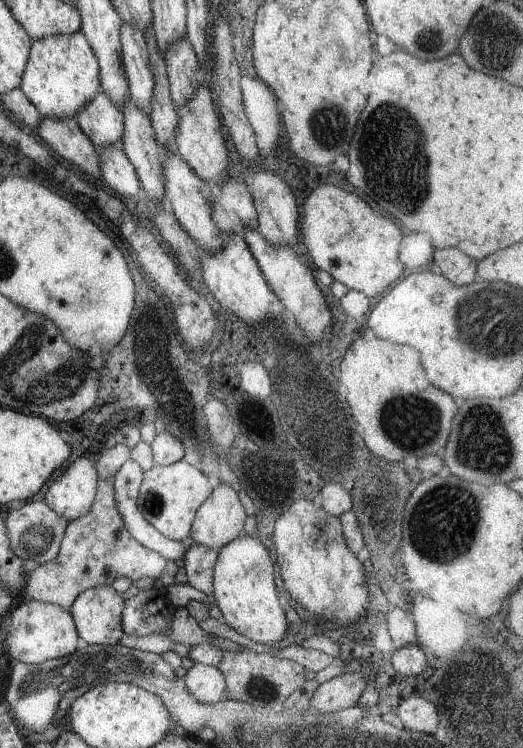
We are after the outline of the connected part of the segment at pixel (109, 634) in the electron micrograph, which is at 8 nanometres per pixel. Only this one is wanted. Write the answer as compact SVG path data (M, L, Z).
M96 586L89 588L78 595L74 604L70 607L78 636L86 640L89 645L120 645L120 640L125 637L122 630L122 609L124 601L122 595L110 586Z

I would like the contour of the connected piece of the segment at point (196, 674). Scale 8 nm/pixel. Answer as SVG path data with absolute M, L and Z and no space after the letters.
M194 663L183 679L186 690L202 704L214 704L223 698L226 681L218 667Z

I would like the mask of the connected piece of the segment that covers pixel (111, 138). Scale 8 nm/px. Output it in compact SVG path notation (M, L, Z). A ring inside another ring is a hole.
M98 92L98 96L88 102L76 113L76 122L80 130L90 138L94 148L99 151L110 144L120 145L124 136L124 123L121 109L106 98L106 94Z

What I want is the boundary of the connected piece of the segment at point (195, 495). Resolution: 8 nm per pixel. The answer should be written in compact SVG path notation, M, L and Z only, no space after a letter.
M178 461L168 466L154 465L145 471L137 500L137 506L146 522L170 540L182 542L190 537L191 526L198 508L210 498L213 487L208 477L186 461Z

